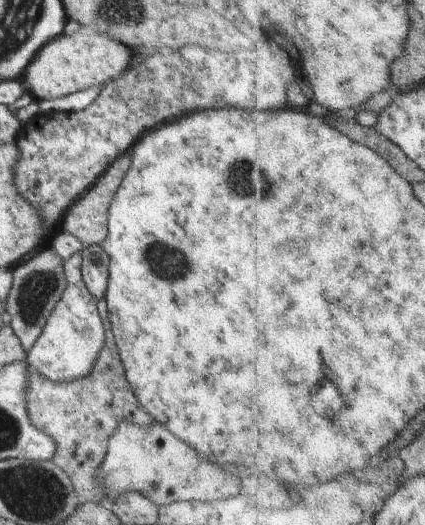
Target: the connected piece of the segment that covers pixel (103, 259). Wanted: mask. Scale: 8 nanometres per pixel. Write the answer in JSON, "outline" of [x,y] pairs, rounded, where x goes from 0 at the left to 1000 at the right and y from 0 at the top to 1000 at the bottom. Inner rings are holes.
{"outline":[[[240,469],[198,470],[191,476],[193,491],[193,528],[209,560],[228,575],[247,568],[254,543],[254,507],[259,501],[256,486]]]}

